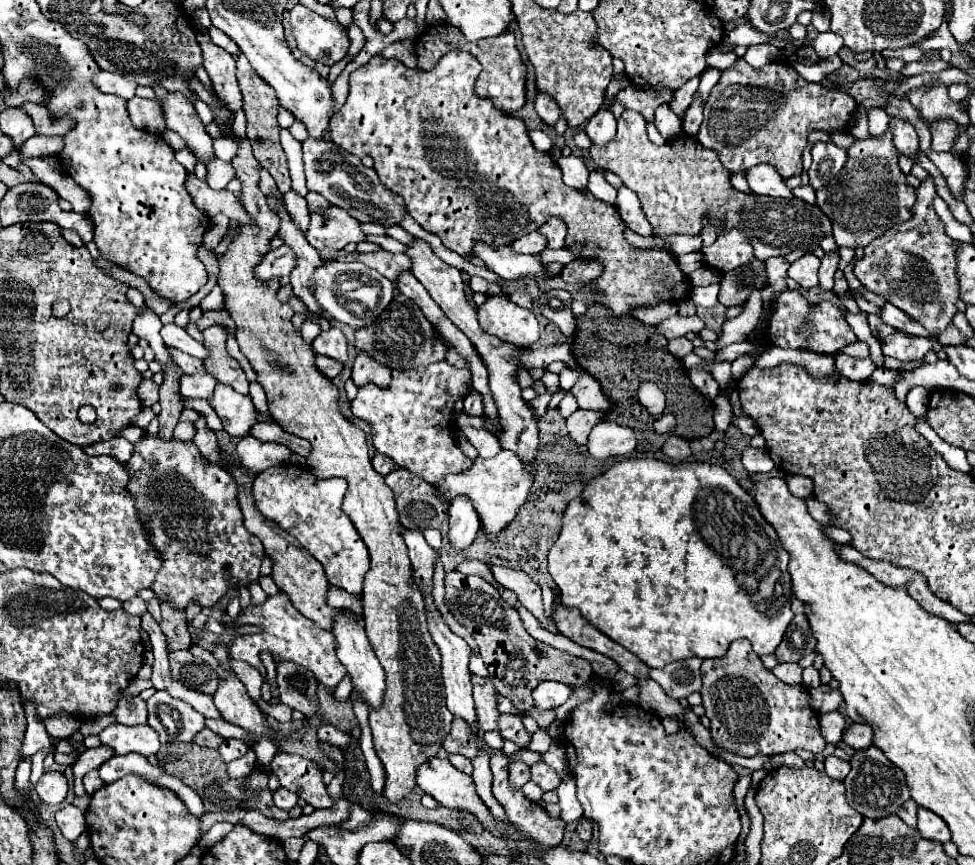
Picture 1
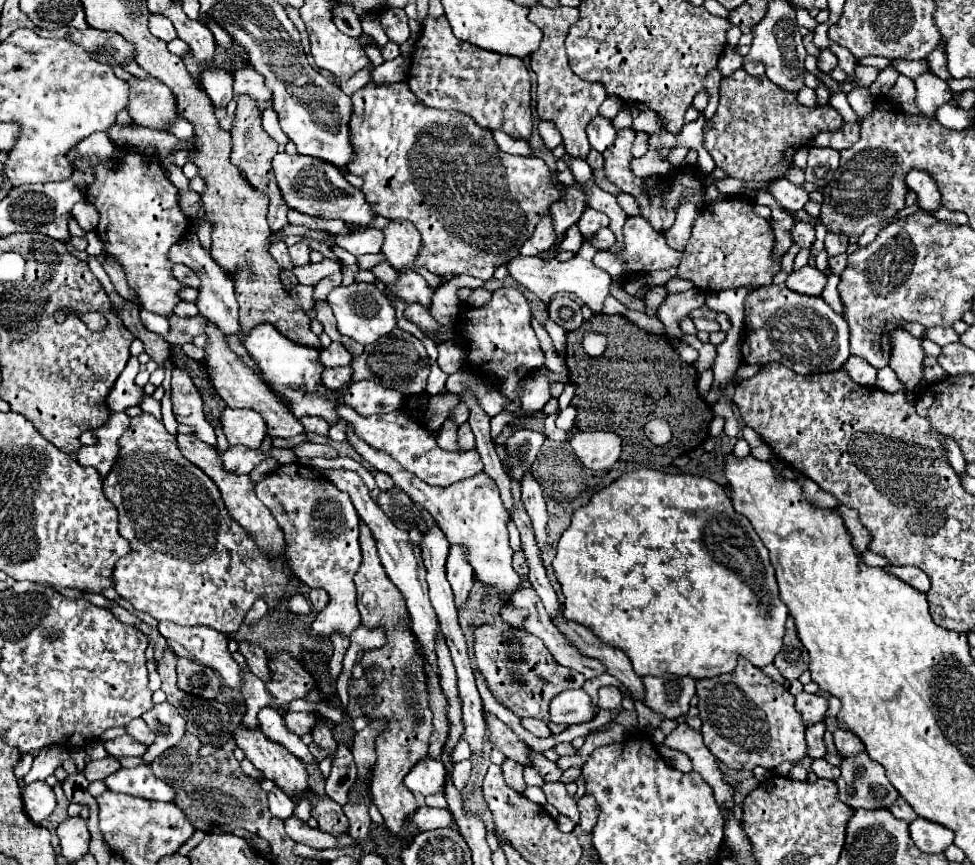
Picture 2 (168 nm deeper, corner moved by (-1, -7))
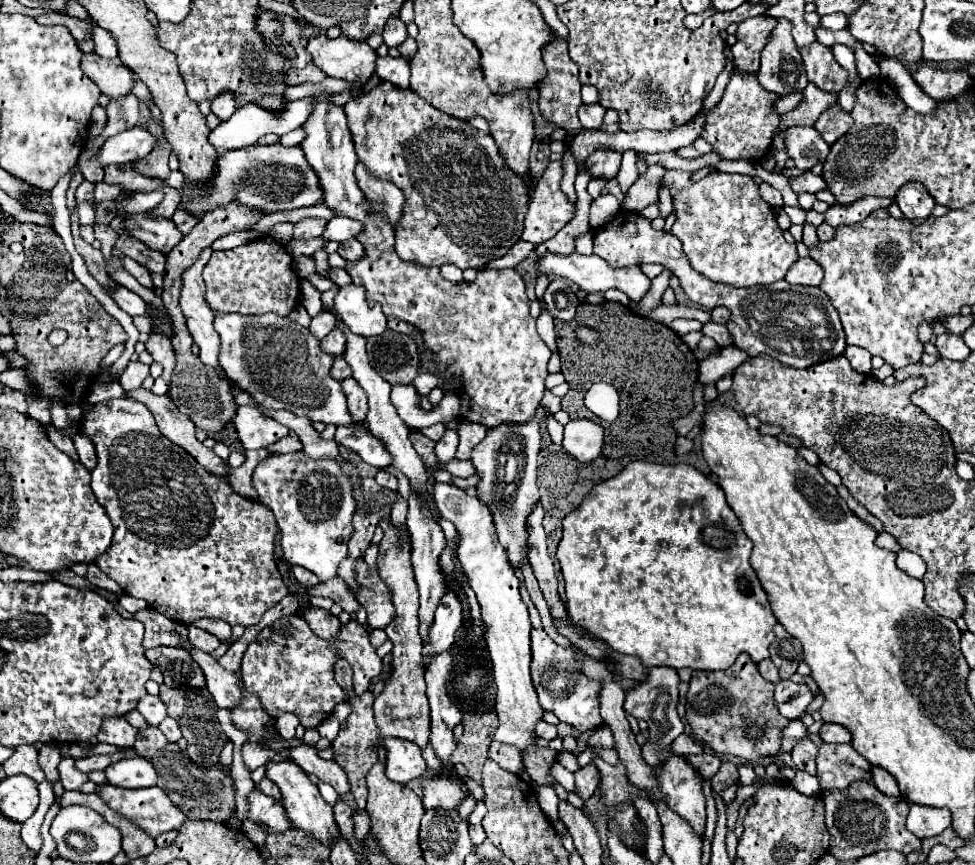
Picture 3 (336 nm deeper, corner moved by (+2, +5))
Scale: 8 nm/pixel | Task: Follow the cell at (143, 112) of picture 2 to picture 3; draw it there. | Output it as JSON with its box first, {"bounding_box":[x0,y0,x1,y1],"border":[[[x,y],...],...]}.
{"bounding_box":[81,54,133,100],"border":[[[83,54],[81,68],[109,98],[123,100],[123,96],[131,92],[133,74],[119,58],[101,58],[97,54]]]}

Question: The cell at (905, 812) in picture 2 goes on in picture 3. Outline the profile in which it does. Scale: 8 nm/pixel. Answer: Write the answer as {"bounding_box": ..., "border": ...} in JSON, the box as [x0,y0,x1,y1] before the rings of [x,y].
{"bounding_box":[871,768,899,796],"border":[[[875,768],[871,770],[871,782],[887,796],[899,796],[899,788],[895,784],[895,778],[889,772],[883,772],[883,768]]]}

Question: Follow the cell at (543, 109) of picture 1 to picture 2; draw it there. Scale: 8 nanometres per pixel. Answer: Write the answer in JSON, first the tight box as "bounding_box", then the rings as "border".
{"bounding_box":[538,120,562,150],"border":[[[540,120],[540,122],[538,122],[538,132],[540,132],[546,148],[550,148],[550,150],[556,148],[556,146],[562,142],[562,136],[560,136],[558,128],[556,128],[554,122],[550,122],[550,120]]]}

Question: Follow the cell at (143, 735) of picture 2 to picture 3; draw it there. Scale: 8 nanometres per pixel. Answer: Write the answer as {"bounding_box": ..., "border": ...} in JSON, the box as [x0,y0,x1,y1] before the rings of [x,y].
{"bounding_box":[133,726,167,760],"border":[[[149,726],[139,732],[139,736],[133,744],[133,750],[137,752],[137,756],[151,760],[159,750],[163,750],[165,744],[167,744],[165,734],[157,726]]]}

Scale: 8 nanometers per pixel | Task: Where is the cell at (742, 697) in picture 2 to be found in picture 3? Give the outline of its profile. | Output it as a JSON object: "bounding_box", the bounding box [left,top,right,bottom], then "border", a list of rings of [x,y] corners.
{"bounding_box":[685,654,789,760],"border":[[[739,654],[735,664],[729,666],[727,670],[719,670],[719,672],[695,670],[689,680],[687,706],[685,706],[685,718],[693,730],[695,740],[711,748],[715,754],[733,754],[745,760],[761,760],[767,756],[775,756],[781,744],[781,728],[787,726],[789,720],[783,718],[777,706],[773,704],[773,690],[775,684],[761,678],[757,664],[747,654]]]}

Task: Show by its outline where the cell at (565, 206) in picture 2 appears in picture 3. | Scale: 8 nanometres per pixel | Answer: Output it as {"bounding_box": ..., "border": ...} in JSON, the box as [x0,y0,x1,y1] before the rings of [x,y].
{"bounding_box":[585,150,621,178],"border":[[[595,150],[587,162],[585,168],[593,178],[615,178],[621,162],[621,152],[615,150]]]}

